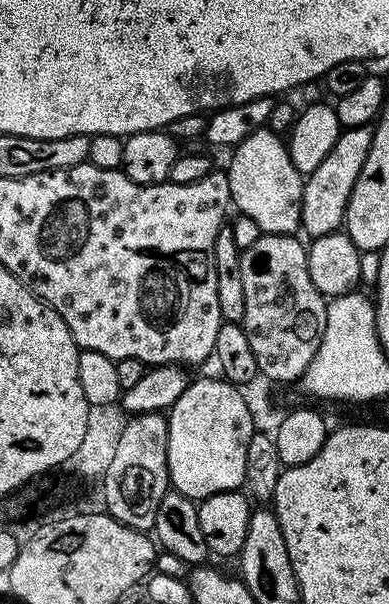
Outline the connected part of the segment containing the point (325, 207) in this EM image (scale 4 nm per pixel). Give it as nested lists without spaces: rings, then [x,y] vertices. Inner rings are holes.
[[[370,126],[340,130],[337,145],[329,149],[329,157],[325,157],[325,161],[321,161],[321,165],[317,165],[317,169],[306,176],[303,200],[300,201],[300,221],[302,230],[307,230],[308,236],[328,235],[344,226],[351,190],[365,165],[365,157],[369,157],[371,133]]]

